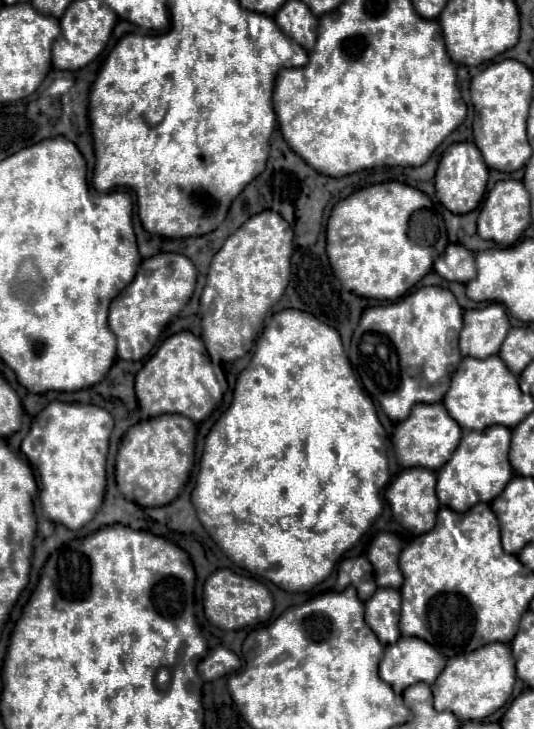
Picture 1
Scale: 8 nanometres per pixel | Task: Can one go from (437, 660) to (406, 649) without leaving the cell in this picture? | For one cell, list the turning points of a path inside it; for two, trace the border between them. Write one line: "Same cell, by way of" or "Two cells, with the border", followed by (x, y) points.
Same cell, by way of (436, 657)

